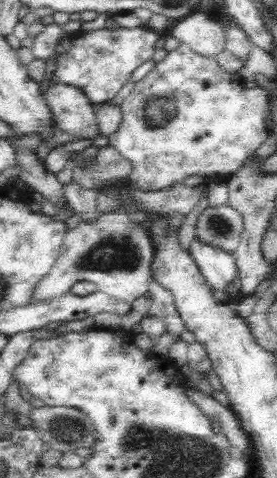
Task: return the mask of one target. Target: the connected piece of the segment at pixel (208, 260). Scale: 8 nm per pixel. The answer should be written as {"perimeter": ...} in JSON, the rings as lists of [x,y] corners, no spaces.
{"perimeter":[[[197,237],[191,241],[188,252],[212,290],[223,292],[227,283],[238,279],[233,254],[213,247]]]}

